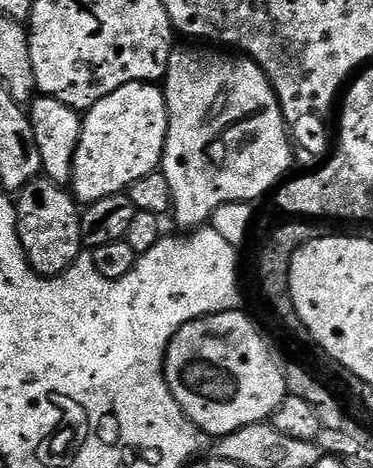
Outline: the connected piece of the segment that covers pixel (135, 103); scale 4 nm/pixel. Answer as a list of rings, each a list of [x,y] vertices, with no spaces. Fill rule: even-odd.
[[[156,83],[122,85],[110,97],[102,97],[83,116],[80,140],[74,153],[74,173],[70,184],[77,204],[102,201],[102,197],[127,192],[134,181],[142,181],[161,166],[164,138],[168,135],[168,106]]]

